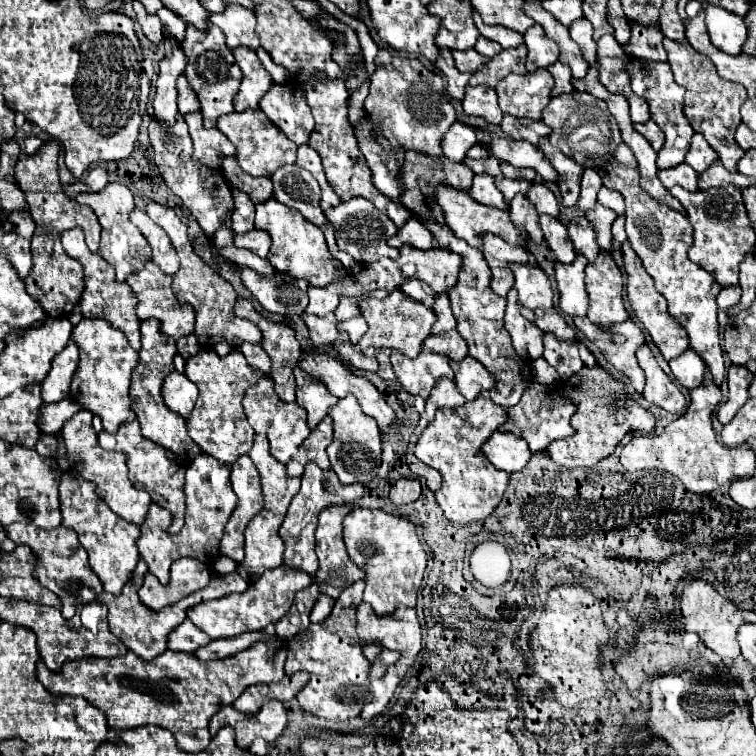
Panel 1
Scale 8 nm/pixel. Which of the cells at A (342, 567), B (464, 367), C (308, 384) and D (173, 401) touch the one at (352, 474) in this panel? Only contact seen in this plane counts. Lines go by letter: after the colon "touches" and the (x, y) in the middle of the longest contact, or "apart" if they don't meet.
A: apart
B: apart
C: touches (332, 407)
D: apart

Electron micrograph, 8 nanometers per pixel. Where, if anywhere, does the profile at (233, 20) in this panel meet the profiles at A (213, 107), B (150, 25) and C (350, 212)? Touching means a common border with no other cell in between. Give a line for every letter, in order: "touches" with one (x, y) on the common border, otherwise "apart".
A: touches (218, 29)
B: apart
C: apart

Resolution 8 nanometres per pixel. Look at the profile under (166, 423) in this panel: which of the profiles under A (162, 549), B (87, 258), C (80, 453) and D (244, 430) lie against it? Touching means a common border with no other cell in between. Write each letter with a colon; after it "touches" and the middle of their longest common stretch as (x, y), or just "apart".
A: touches (194, 458)
B: touches (140, 336)
C: apart
D: touches (192, 438)

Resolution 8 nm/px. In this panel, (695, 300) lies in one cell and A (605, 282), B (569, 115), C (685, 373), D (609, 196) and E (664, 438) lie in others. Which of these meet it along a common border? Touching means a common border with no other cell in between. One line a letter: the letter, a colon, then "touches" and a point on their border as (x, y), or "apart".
A: apart
B: touches (612, 156)
C: touches (700, 358)
D: touches (620, 194)
E: touches (711, 379)

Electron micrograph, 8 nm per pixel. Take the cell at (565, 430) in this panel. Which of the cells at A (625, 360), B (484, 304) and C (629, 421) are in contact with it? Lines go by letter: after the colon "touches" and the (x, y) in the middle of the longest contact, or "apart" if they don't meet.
A: apart
B: touches (520, 397)
C: touches (569, 420)

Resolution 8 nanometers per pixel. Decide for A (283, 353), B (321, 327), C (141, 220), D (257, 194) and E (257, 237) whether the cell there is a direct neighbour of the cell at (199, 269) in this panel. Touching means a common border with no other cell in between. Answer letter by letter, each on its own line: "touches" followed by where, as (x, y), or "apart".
A: touches (248, 320)
B: apart
C: touches (169, 239)
D: apart
E: apart

